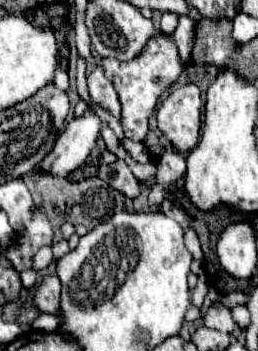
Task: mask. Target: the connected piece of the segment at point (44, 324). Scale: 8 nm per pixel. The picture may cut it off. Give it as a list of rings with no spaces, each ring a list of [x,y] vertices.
[[[40,314],[36,320],[34,320],[34,328],[36,330],[44,330],[44,332],[54,332],[56,328],[60,328],[60,324],[62,324],[62,320],[58,318],[58,316],[54,316],[54,314]]]

